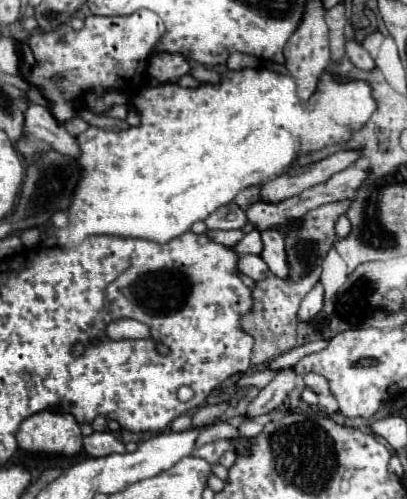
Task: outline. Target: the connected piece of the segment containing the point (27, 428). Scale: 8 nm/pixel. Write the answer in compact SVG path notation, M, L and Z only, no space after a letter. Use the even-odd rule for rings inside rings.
M53 410L27 418L17 432L19 448L37 456L77 456L81 452L81 438L75 418Z

